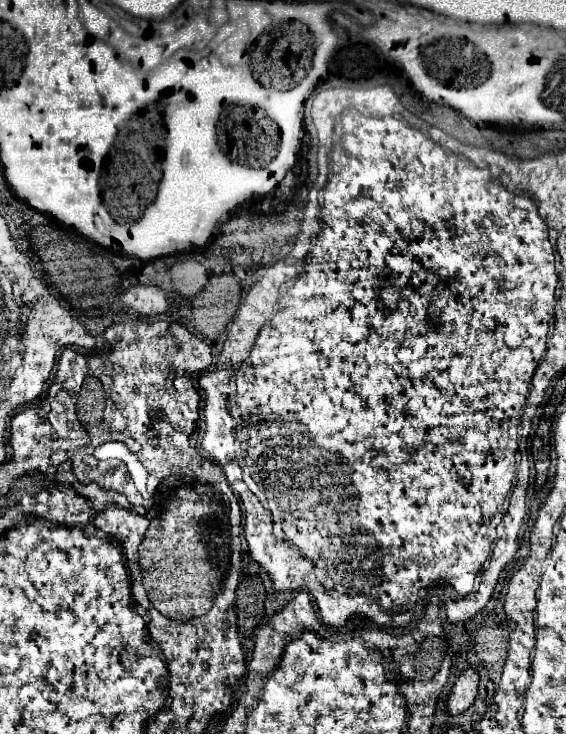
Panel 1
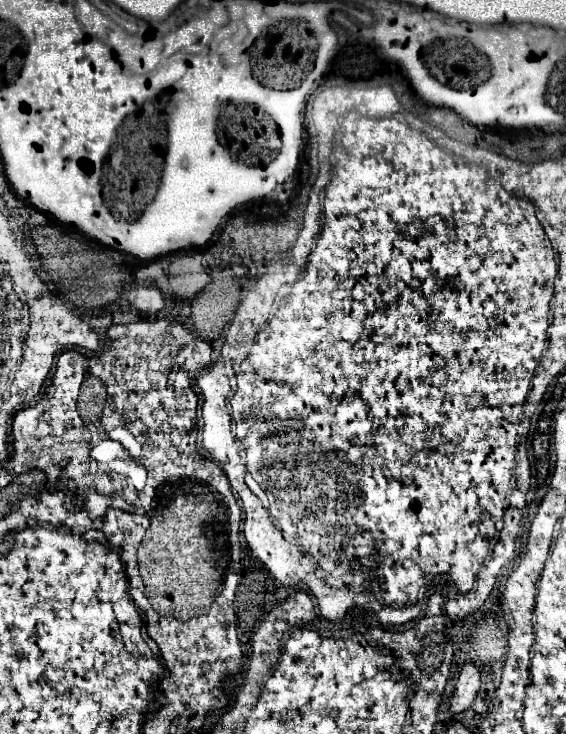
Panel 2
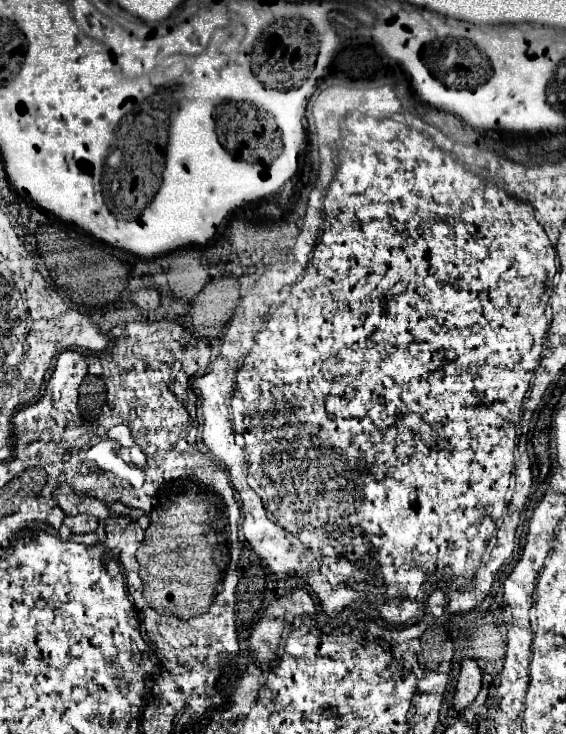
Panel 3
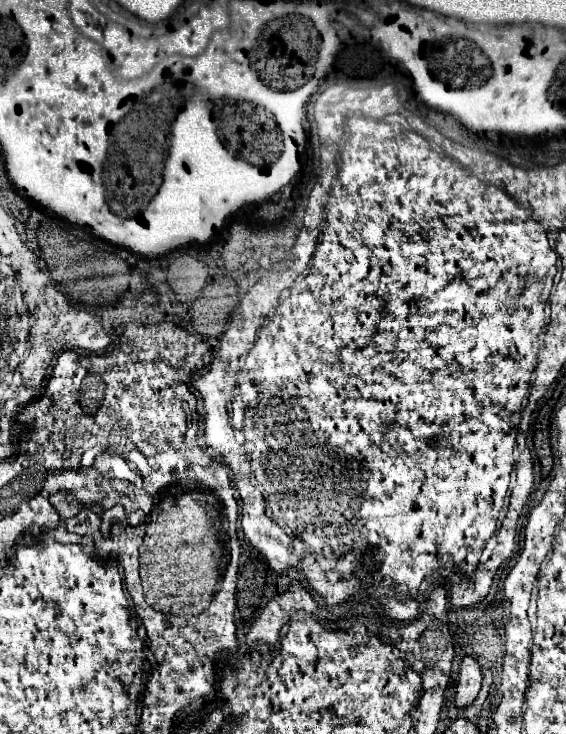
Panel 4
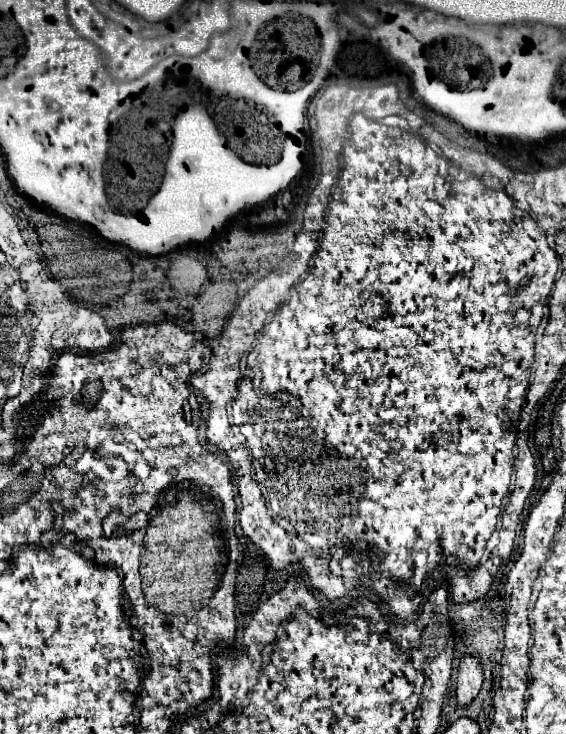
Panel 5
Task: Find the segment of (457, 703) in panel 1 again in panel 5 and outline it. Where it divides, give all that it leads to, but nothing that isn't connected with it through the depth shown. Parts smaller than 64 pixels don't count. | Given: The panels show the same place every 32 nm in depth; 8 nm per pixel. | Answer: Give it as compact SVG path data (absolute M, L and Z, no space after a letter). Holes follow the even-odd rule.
M464 656L458 666L458 686L456 698L458 704L470 704L482 686L482 664L474 656Z

